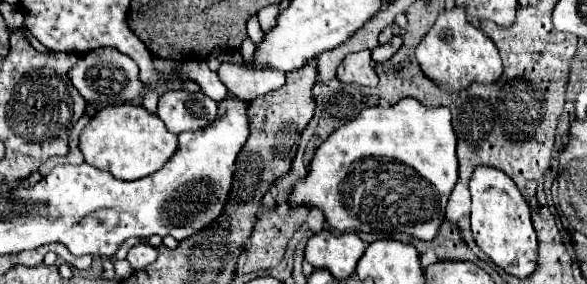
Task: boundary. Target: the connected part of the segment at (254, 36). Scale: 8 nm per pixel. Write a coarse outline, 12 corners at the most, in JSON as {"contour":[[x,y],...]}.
{"contour":[[257,16],[247,22],[249,38],[258,45],[264,33]]}

